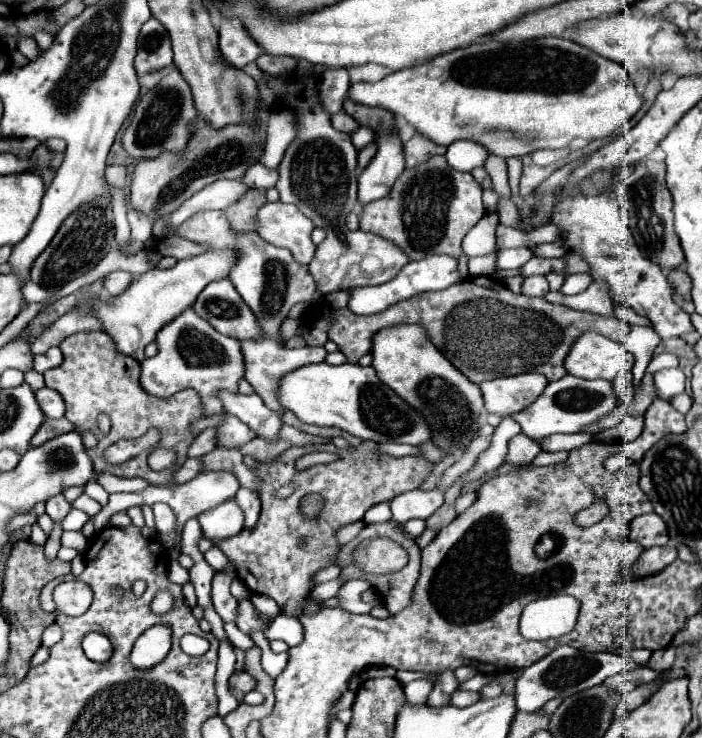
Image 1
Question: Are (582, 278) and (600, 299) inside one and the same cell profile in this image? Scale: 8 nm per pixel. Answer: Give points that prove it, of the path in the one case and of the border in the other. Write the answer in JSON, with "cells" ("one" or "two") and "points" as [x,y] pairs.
{"cells":"two","points":[[561,290],[561,293],[565,295],[576,295],[585,291],[594,281]]}

